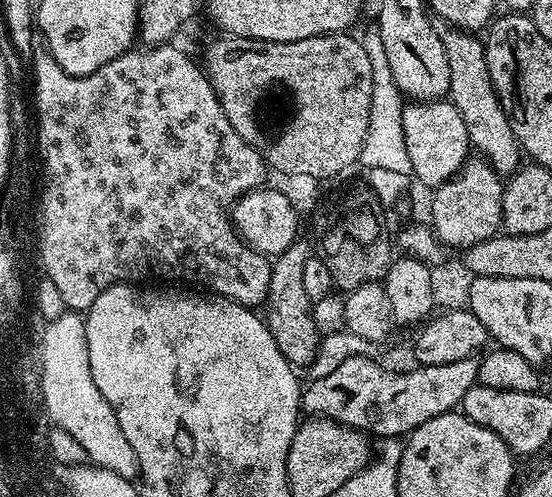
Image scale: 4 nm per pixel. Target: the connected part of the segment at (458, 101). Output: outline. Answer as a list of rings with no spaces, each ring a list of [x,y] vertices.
[[[448,28],[441,33],[440,39],[446,48],[446,60],[450,64],[450,88],[448,94],[462,112],[462,120],[466,120],[468,141],[478,149],[479,157],[483,158],[489,166],[496,169],[501,176],[511,176],[516,173],[522,162],[522,147],[512,131],[509,111],[500,103],[496,95],[494,75],[490,69],[490,54],[479,42],[475,33],[459,28]]]

